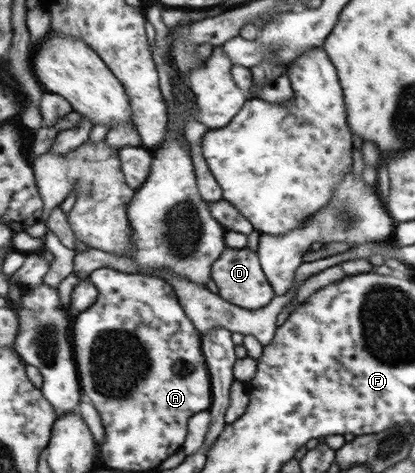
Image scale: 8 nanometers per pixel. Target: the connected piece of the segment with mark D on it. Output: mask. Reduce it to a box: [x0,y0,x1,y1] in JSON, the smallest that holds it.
[213,247,277,309]

